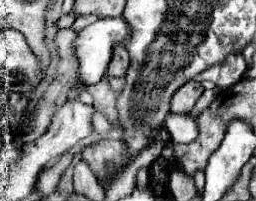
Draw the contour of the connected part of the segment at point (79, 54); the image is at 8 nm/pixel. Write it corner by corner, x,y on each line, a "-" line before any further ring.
123,17
97,19
77,33
73,41
73,51
79,63
79,71
77,83
67,93
67,101
77,99
81,87
95,85
103,79
103,73
111,61
113,45
129,39
127,35
131,35
131,31

